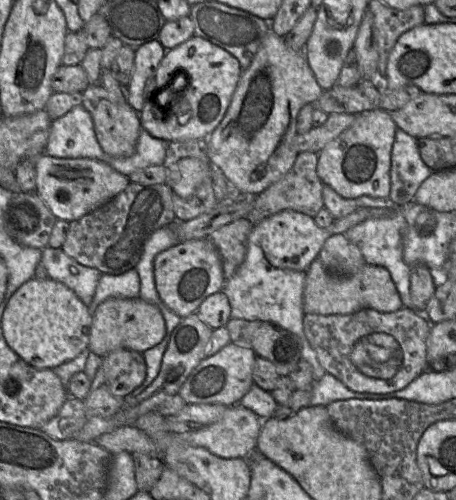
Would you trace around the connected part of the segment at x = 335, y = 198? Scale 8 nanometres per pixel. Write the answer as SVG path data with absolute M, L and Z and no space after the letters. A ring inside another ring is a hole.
M323 184L323 203L324 208L328 210L335 220L346 217L362 208L396 208L388 198L374 198L370 196L361 196L355 199L346 199L340 196L334 189Z

